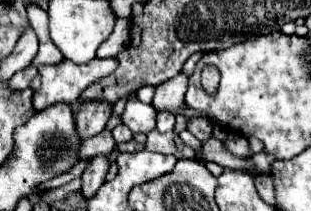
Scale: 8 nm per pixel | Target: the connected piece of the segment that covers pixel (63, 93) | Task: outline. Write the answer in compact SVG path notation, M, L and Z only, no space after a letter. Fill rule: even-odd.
M63 59L57 65L41 65L41 87L33 93L33 109L41 111L55 103L77 103L83 89L117 69L117 59L93 59L87 65L75 65Z

